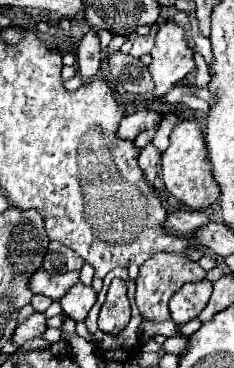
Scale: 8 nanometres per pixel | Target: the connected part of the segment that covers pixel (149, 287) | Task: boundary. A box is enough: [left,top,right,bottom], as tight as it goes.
[136,253,206,321]

